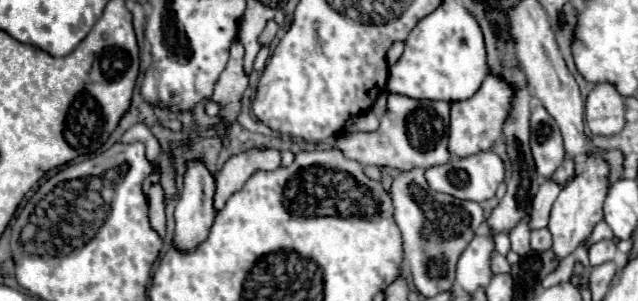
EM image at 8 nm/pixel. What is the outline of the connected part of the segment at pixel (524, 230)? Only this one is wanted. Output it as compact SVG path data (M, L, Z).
M524 215L518 225L508 233L510 235L510 241L512 241L512 251L518 253L520 257L524 257L526 253L530 253L530 215Z

